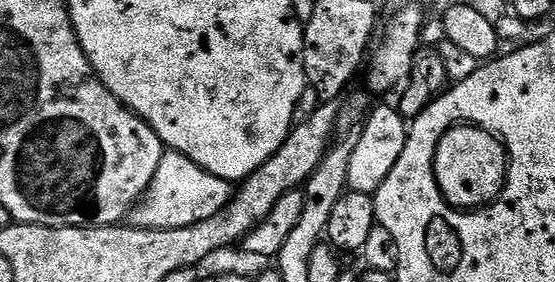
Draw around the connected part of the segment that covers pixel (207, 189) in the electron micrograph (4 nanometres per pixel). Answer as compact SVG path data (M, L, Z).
M168 150L161 165L157 165L157 173L149 189L136 203L129 219L134 226L145 227L152 231L192 227L195 223L218 215L230 203L232 194L233 187L228 180L210 175L180 151Z

